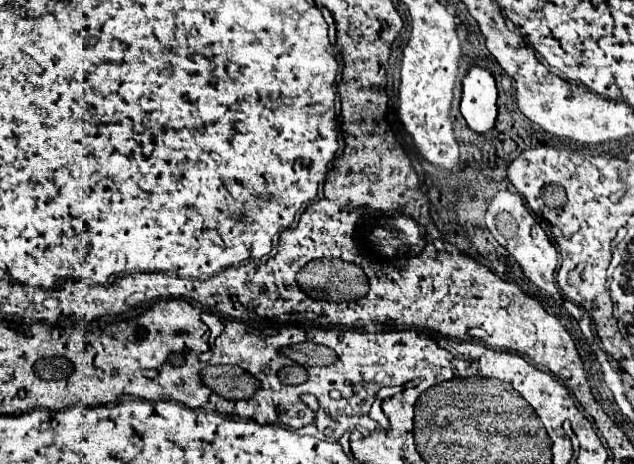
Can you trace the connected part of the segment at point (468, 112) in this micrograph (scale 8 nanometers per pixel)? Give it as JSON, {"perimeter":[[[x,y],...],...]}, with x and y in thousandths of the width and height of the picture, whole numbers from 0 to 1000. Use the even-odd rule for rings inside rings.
{"perimeter":[[[746,142],[730,172],[727,246],[749,289],[768,289],[781,276],[781,259],[787,246],[784,190],[778,164],[768,151]]]}

